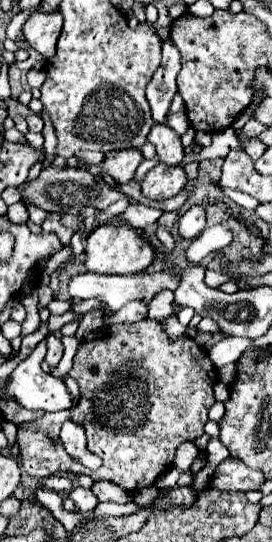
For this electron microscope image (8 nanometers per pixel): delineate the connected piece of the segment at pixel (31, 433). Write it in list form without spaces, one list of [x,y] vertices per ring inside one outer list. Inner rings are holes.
[[[142,319],[132,325],[114,325],[112,333],[104,339],[86,341],[78,347],[70,377],[74,377],[80,385],[80,405],[70,410],[47,412],[30,423],[18,425],[22,469],[38,479],[50,477],[58,471],[84,473],[90,475],[94,481],[110,481],[126,491],[140,491],[144,487],[154,485],[154,481],[170,469],[180,443],[196,439],[204,433],[204,425],[208,421],[208,407],[216,403],[214,383],[218,381],[218,375],[214,371],[216,369],[208,353],[194,339],[180,337],[172,341],[160,327],[160,323],[154,319]],[[92,369],[96,369],[98,375],[92,375]],[[68,419],[80,423],[86,429],[88,449],[100,455],[104,461],[98,471],[90,471],[82,467],[76,459],[68,457],[58,439],[62,424]]]

